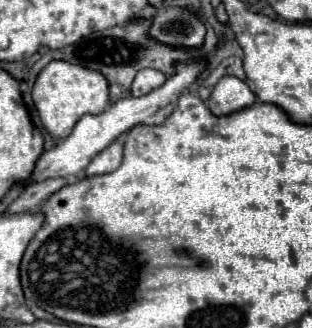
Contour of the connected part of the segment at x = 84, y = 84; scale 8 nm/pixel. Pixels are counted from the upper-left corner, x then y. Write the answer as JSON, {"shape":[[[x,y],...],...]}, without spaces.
{"shape":[[[53,60],[37,76],[33,86],[33,102],[47,132],[55,138],[65,138],[71,134],[81,116],[101,114],[105,110],[109,102],[109,82],[99,70],[89,70],[81,64],[71,64],[65,60]]]}

